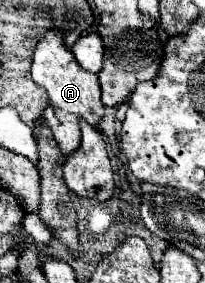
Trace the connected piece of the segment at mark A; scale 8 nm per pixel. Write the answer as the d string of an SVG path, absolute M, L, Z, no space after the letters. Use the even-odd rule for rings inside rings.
M48 30L48 34L38 42L32 60L32 80L48 92L48 108L44 110L44 120L50 126L54 140L60 150L68 156L80 146L80 126L78 120L84 118L88 124L98 126L104 116L104 104L100 102L100 82L98 76L86 72L76 62L70 48L64 46L62 34L58 30Z

